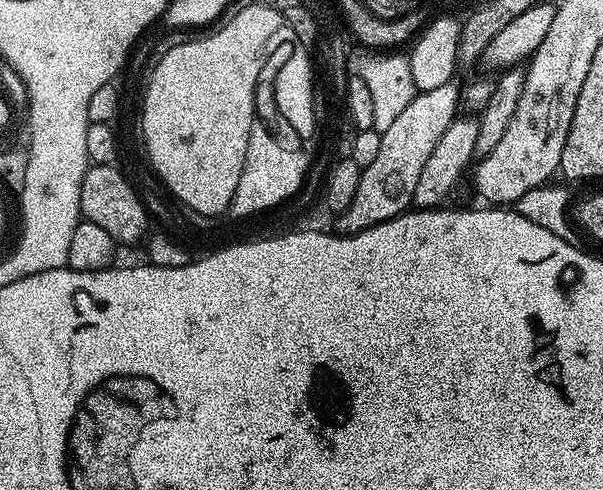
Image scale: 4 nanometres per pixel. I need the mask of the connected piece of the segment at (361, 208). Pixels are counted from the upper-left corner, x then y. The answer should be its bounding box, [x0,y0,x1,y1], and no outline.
[336,82,459,234]

